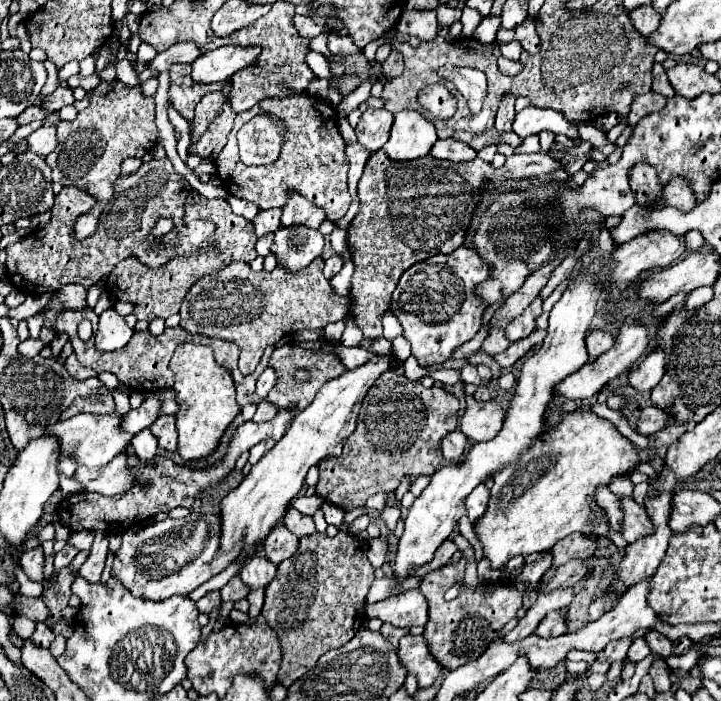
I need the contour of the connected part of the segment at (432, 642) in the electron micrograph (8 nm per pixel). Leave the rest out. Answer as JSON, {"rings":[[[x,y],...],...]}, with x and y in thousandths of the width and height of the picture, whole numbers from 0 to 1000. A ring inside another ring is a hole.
{"rings":[[[641,795],[635,803],[621,803],[605,815],[596,815],[588,820],[583,835],[583,843],[596,863],[596,883],[591,889],[588,909],[599,934],[621,954],[632,954],[641,946],[663,940],[663,934],[669,934],[669,929],[674,929],[674,923],[691,909],[691,900],[716,880],[716,872],[724,863],[724,846],[713,843],[710,832],[693,832],[680,849],[671,849],[669,840],[649,840],[644,835],[644,815],[646,795]],[[632,832],[638,832],[638,849],[627,857],[616,857],[619,840]]]}

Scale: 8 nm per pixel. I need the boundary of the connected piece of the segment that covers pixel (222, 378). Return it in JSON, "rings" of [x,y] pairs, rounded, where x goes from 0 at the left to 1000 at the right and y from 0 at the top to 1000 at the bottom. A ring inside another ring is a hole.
{"rings":[[[252,489],[236,515],[236,526],[244,532],[241,558],[250,575],[261,575],[261,583],[250,583],[244,595],[247,609],[247,649],[252,658],[275,658],[294,649],[305,632],[305,623],[333,589],[327,575],[327,555],[319,532],[313,532],[300,515],[297,504],[286,492]]]}

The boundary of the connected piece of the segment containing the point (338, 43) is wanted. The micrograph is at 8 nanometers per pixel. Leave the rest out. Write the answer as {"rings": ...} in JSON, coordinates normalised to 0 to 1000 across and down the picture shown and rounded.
{"rings":[[[466,47],[455,50],[455,70],[463,78],[491,78],[491,76],[499,73],[485,53],[472,53]]]}

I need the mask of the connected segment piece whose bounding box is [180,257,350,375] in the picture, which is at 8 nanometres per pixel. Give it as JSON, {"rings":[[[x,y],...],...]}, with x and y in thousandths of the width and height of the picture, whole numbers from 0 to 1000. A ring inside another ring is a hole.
{"rings":[[[444,367],[416,389],[399,389],[388,381],[377,389],[350,387],[341,375],[322,375],[269,404],[250,441],[250,466],[261,475],[330,489],[333,529],[344,535],[355,526],[366,498],[394,478],[416,469],[449,469],[458,458],[469,458],[483,449],[483,424],[463,418],[458,401],[447,392],[447,384],[449,369]]]}

